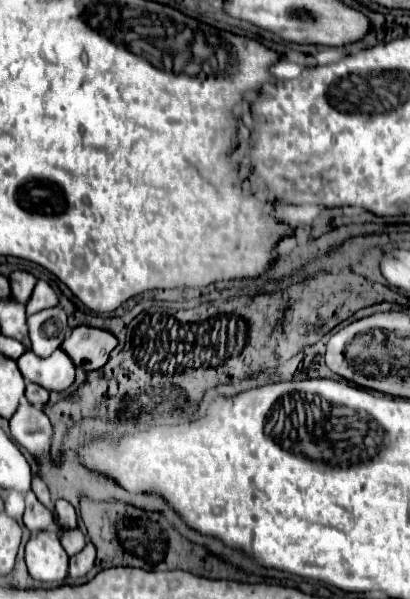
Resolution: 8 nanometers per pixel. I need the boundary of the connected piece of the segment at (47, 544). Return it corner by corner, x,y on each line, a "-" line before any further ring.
54,529
38,533
26,543
26,565
30,577
36,581
56,583
66,579
68,555
62,549
58,533

